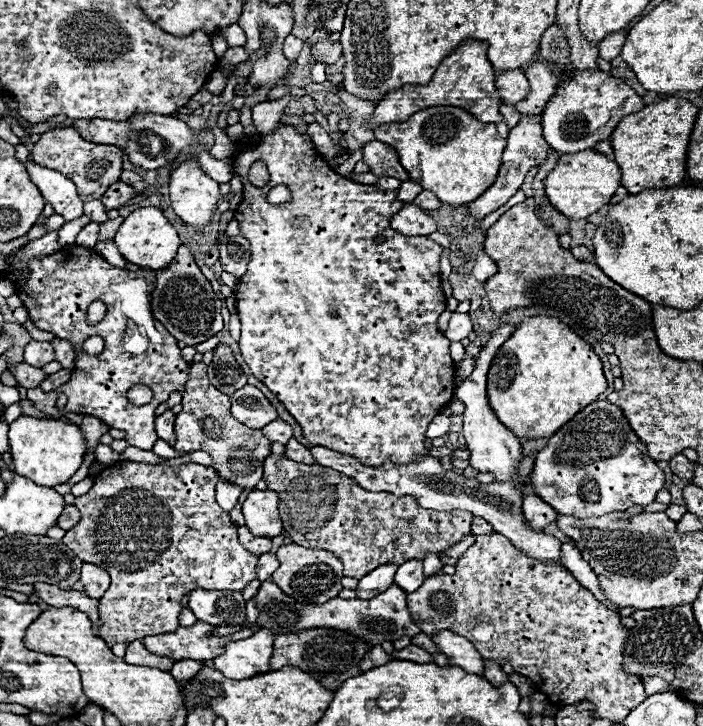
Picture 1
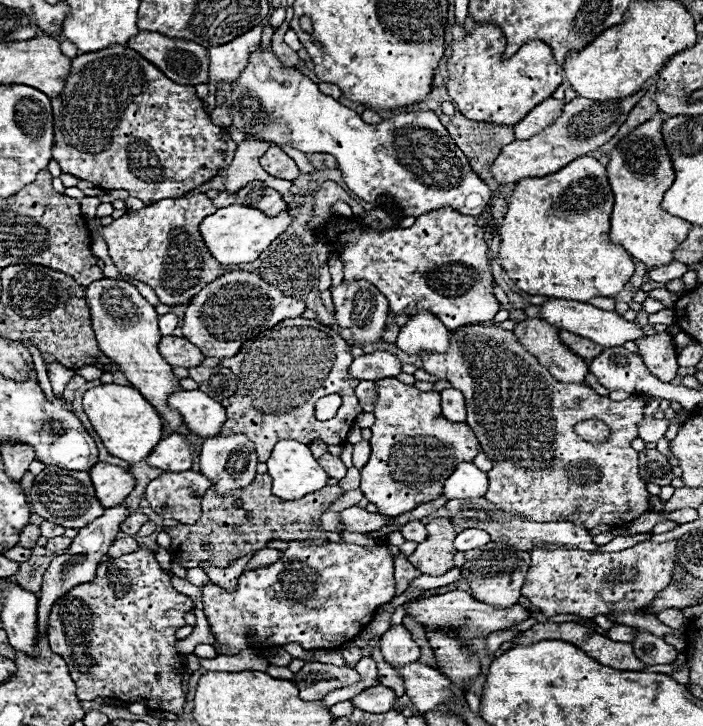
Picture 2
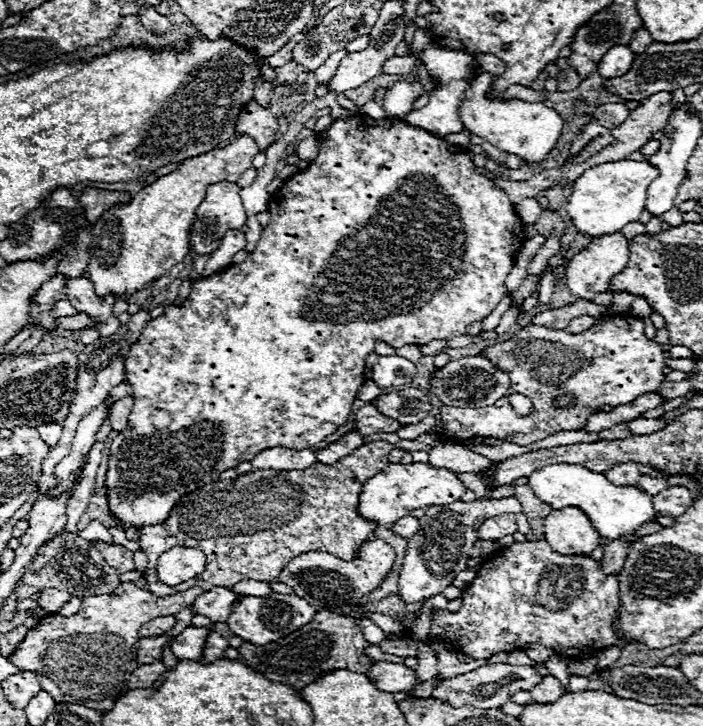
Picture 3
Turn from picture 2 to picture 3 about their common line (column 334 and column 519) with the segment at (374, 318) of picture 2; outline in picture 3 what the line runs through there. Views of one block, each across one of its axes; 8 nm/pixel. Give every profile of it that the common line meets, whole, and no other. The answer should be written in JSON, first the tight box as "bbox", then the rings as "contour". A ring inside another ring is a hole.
{"bbox":[512,274,542,306],"contour":[[[542,274],[528,276],[528,278],[522,282],[522,286],[518,286],[518,288],[512,292],[512,304],[518,304],[518,306],[522,306],[522,302],[524,302],[526,298],[530,298],[532,294],[538,294],[540,280],[542,280]]]}

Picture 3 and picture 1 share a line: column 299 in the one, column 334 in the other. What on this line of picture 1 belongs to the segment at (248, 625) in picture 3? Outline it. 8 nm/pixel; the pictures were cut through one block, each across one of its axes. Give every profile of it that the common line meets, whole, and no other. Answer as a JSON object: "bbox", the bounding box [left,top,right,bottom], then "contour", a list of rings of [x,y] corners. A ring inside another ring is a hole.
{"bbox":[254,580,420,646],"contour":[[[266,580],[266,582],[262,582],[254,600],[256,600],[256,608],[260,612],[258,624],[262,628],[268,628],[268,632],[272,632],[274,636],[292,634],[292,632],[310,630],[310,628],[336,628],[336,630],[346,630],[354,636],[360,636],[366,644],[376,646],[386,640],[394,642],[394,640],[400,640],[402,636],[414,638],[416,634],[420,634],[420,628],[414,624],[414,620],[406,608],[406,592],[402,592],[396,584],[392,584],[386,592],[382,592],[380,596],[374,596],[372,600],[360,600],[360,598],[344,600],[344,598],[336,596],[324,604],[312,606],[312,604],[300,604],[300,602],[292,600],[288,594],[280,592],[280,588],[276,584]]]}

